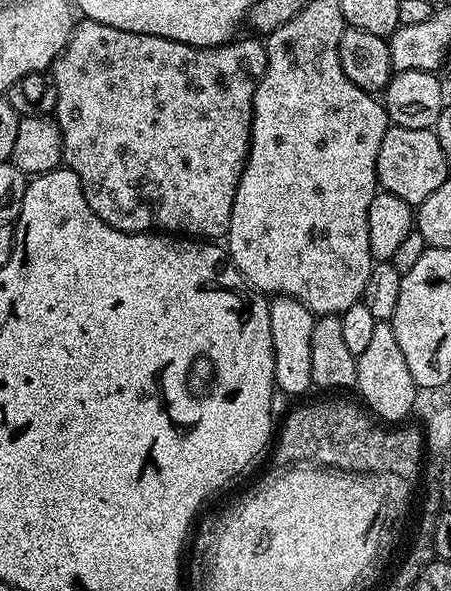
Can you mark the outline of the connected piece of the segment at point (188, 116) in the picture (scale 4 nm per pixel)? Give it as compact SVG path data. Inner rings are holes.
M81 18L72 28L72 35L64 51L50 68L50 78L56 90L54 118L62 133L64 146L63 166L74 172L82 185L82 193L90 209L106 225L129 233L148 233L155 229L160 233L183 233L204 241L220 241L228 234L230 213L234 209L234 193L242 177L242 169L248 162L248 146L252 136L252 106L256 84L266 73L268 53L259 38L229 41L221 47L195 47L166 37L154 37L142 33L130 33L102 25L93 19Z

